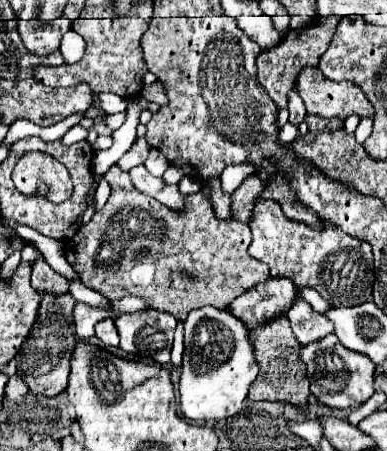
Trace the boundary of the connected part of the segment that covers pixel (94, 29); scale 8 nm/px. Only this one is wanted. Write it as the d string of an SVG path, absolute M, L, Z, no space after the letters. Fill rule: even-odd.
M138 16L126 18L76 18L72 20L72 30L84 36L86 54L76 64L64 64L60 68L38 66L34 68L34 80L51 87L69 87L76 84L88 84L94 94L114 92L122 98L140 96L144 88L144 74L148 72L146 62L140 50L140 36L148 28L148 20Z

